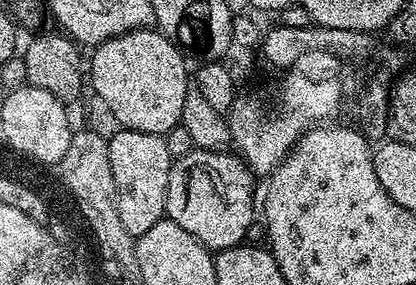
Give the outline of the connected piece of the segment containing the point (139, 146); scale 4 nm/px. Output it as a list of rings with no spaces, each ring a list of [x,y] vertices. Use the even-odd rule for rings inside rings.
[[[123,128],[117,131],[116,135],[108,138],[108,155],[118,196],[118,216],[122,219],[126,232],[138,239],[165,217],[166,188],[170,184],[170,168],[174,159],[161,135]]]

